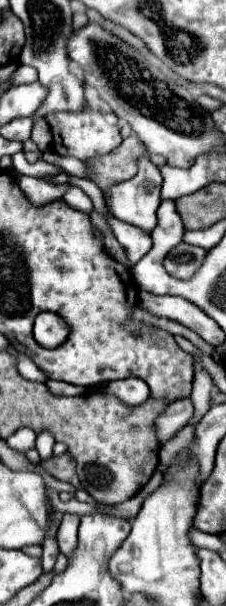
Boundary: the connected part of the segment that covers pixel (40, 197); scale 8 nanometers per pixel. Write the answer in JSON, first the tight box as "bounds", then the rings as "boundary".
{"bounds":[17,175,71,207],"boundary":[[[19,175],[17,185],[25,193],[25,197],[31,201],[31,205],[35,207],[47,205],[51,201],[59,201],[71,187],[71,183],[55,185],[47,179],[37,179],[37,177],[27,177],[27,175]]]}

